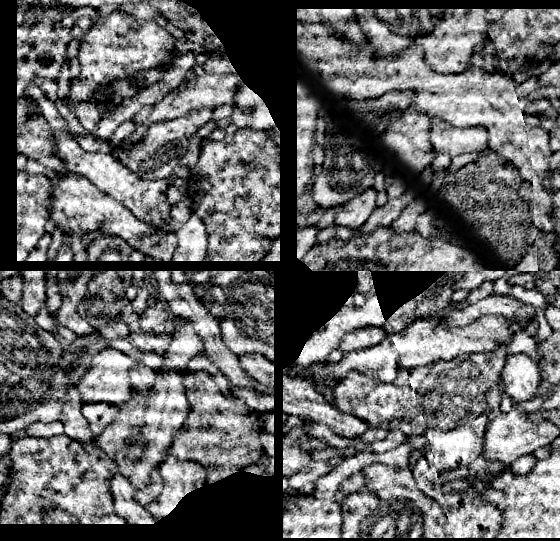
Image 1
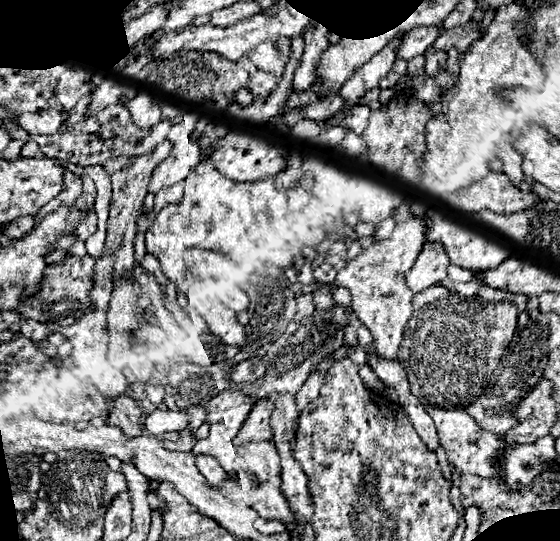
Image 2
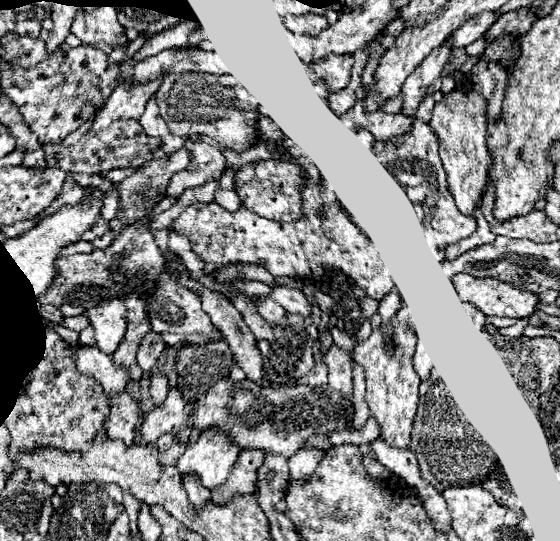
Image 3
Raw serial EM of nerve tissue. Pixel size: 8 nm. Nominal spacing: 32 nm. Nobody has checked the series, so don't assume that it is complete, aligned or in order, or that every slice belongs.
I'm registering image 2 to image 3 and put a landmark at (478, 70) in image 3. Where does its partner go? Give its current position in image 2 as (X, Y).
(417, 85)

